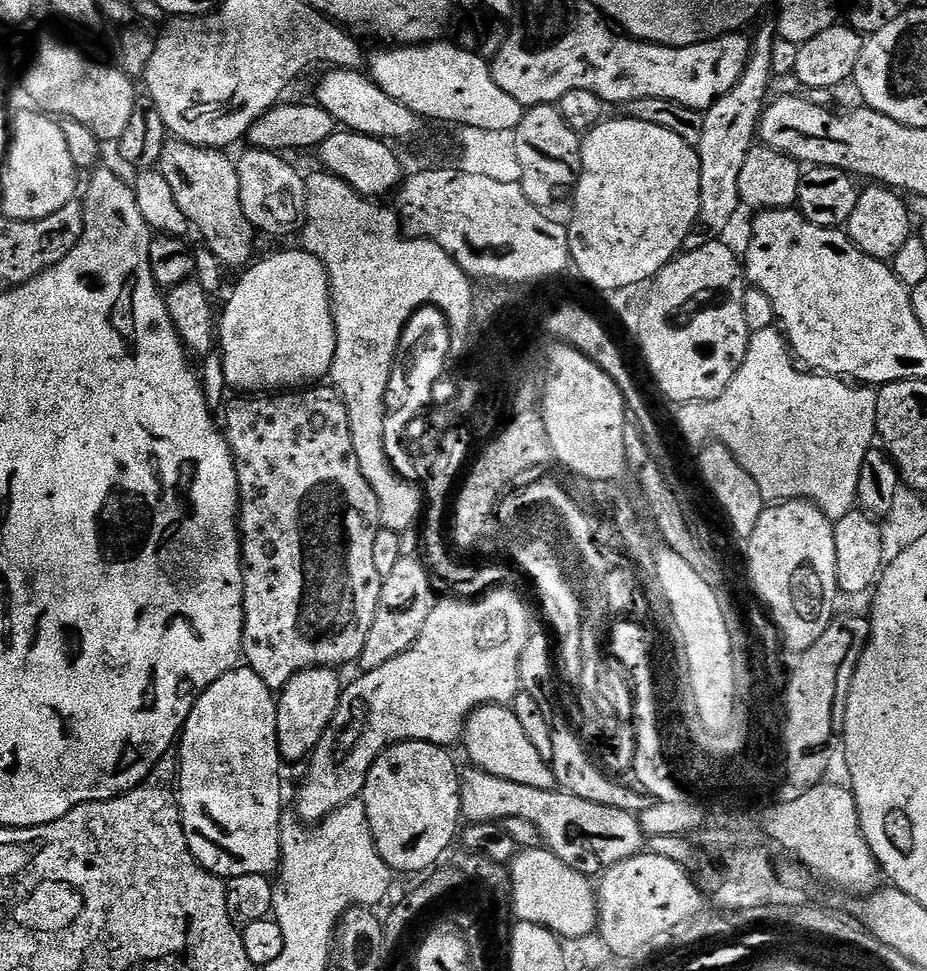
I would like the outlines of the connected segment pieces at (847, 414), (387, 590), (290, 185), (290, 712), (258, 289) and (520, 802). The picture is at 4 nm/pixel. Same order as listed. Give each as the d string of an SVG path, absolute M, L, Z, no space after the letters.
M771 327L749 335L746 358L742 358L742 366L738 366L734 378L730 378L726 390L722 390L722 394L713 400L702 400L699 404L679 405L675 409L676 424L680 427L681 434L692 444L704 446L711 440L725 444L728 447L728 452L734 454L736 461L744 467L746 474L750 474L750 478L754 478L754 482L758 482L758 490L762 490L762 498L766 502L808 500L812 504L817 504L822 510L822 514L826 514L829 520L835 522L846 514L850 514L857 507L856 491L858 490L858 474L862 471L862 458L866 458L866 454L872 449L874 441L877 439L876 407L878 406L878 398L876 394L877 389L872 386L853 386L851 383L834 376L813 374L811 371L801 370L794 363L794 357L788 347L787 340L775 327Z
M402 557L398 566L380 581L380 605L376 611L374 626L370 626L370 634L366 634L366 646L362 646L362 654L358 661L361 673L378 670L378 666L386 666L390 658L398 658L422 634L422 626L426 626L426 618L430 618L430 610L438 602L438 596L432 593L433 577L423 559Z
M249 147L240 157L237 157L239 170L239 198L243 213L251 222L255 231L260 231L278 238L288 236L303 229L303 222L307 217L306 202L308 201L307 179L286 160L281 153L264 151L261 148Z
M307 668L294 674L294 678L290 678L290 682L286 682L286 686L279 689L276 713L281 761L307 761L318 746L322 734L326 734L326 726L330 726L334 710L338 710L342 691L342 683L340 684L336 675L330 668Z
M297 250L297 252L276 252L273 256L266 257L265 260L258 260L243 273L245 276L237 282L236 289L228 296L228 305L225 306L224 312L222 308L218 316L218 350L224 359L226 382L229 389L235 390L237 388L240 391L237 393L240 394L283 394L289 390L307 389L309 386L323 381L320 379L323 376L325 379L331 373L332 363L334 362L336 327L332 317L332 291L328 285L328 272L324 268L324 263L318 257L311 256L309 252L303 250Z
M475 766L465 767L460 774L460 807L468 824L491 824L510 818L526 818L538 830L543 847L553 852L566 866L589 878L599 877L604 869L626 858L639 856L646 844L640 821L626 810L598 806L563 790L534 790L522 782L506 782L486 774Z

